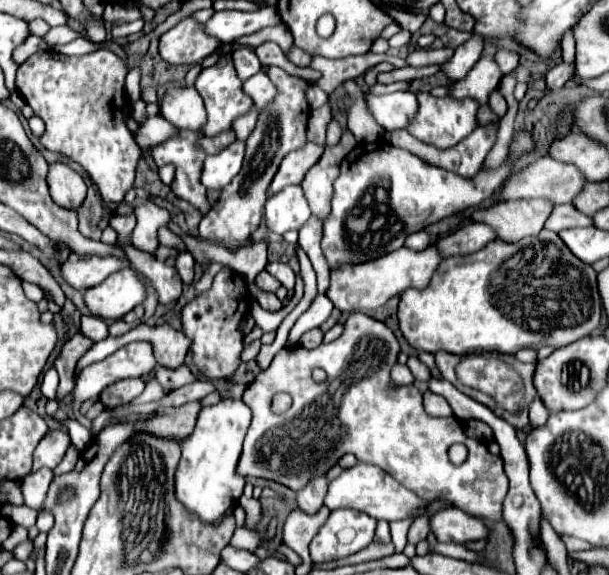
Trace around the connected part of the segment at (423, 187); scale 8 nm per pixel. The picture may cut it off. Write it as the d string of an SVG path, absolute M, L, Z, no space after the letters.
M521 134L515 142L511 142L509 150L511 154L497 170L479 170L475 178L465 180L453 172L423 162L409 150L395 148L387 142L359 144L341 162L341 174L335 180L335 194L331 200L333 210L329 220L323 224L321 250L329 268L337 270L345 264L377 260L403 248L409 234L419 232L445 216L477 206L509 176L511 164L533 150L533 140Z

